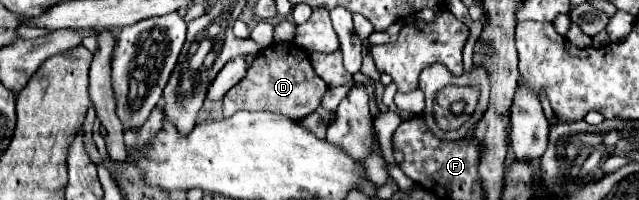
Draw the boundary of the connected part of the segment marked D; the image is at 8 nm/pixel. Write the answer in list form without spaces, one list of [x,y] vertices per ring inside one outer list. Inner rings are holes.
[[[294,42],[270,44],[256,56],[246,78],[224,96],[224,116],[228,118],[240,110],[268,110],[286,114],[292,120],[302,120],[320,106],[326,90],[328,86],[316,76],[310,56],[302,48],[296,48]]]

